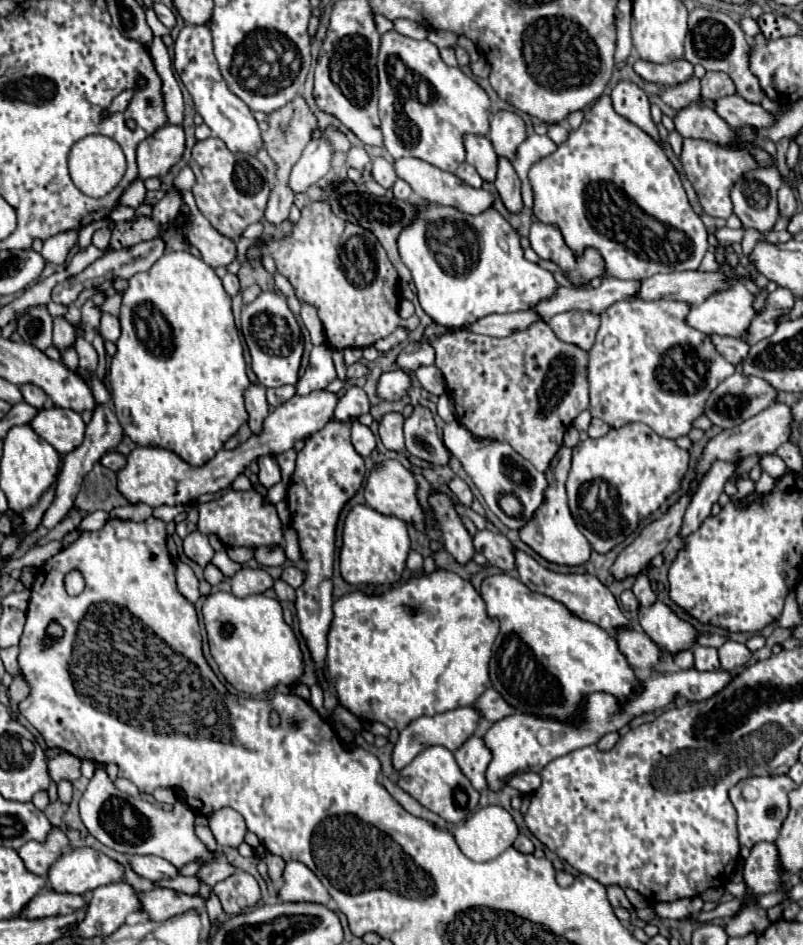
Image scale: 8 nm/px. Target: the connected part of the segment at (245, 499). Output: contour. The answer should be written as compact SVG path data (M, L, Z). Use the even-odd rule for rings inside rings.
M227 489L219 499L199 505L199 531L217 535L225 547L279 547L283 543L283 525L273 503L269 503L255 489L235 491Z

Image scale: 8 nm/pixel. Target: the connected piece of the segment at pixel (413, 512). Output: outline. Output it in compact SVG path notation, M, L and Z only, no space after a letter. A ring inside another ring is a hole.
M383 461L383 463L377 463L373 473L369 475L363 491L365 491L365 501L371 509L383 513L383 515L391 515L391 517L397 517L409 525L413 525L419 533L425 531L427 527L427 519L425 519L425 511L417 499L417 479L415 475L403 467L399 461Z

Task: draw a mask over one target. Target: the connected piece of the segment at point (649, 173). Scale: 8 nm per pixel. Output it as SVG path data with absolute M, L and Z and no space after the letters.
M601 97L585 113L581 127L571 131L555 153L531 167L529 181L535 195L535 217L541 223L557 225L575 255L581 255L585 247L599 249L607 263L607 277L647 279L655 273L699 269L709 249L709 233L691 209L675 167L653 137L613 111L611 97Z

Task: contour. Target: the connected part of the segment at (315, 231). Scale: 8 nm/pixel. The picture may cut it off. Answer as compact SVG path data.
M317 201L311 207L305 207L301 211L299 223L293 225L291 237L281 239L281 241L267 241L249 251L253 259L261 257L263 253L275 259L279 273L291 281L297 299L311 303L319 311L327 345L333 349L347 349L347 347L363 349L363 347L373 345L377 339L391 335L399 327L413 331L419 325L417 315L409 319L403 319L399 315L399 299L401 299L399 275L397 275L397 269L387 259L385 249L379 245L379 239L371 231L335 217L327 201Z

